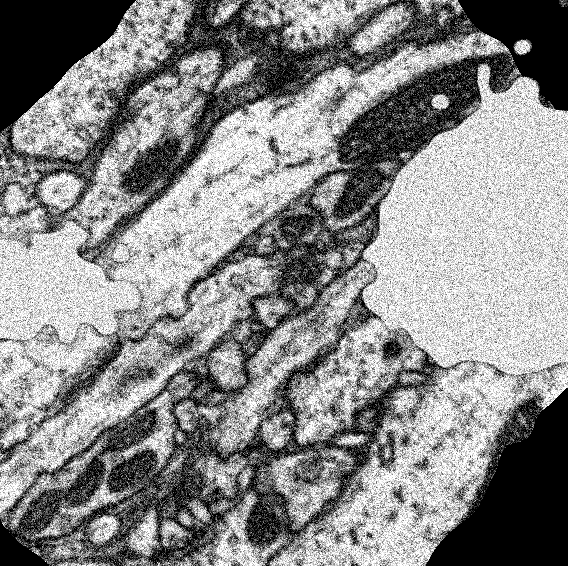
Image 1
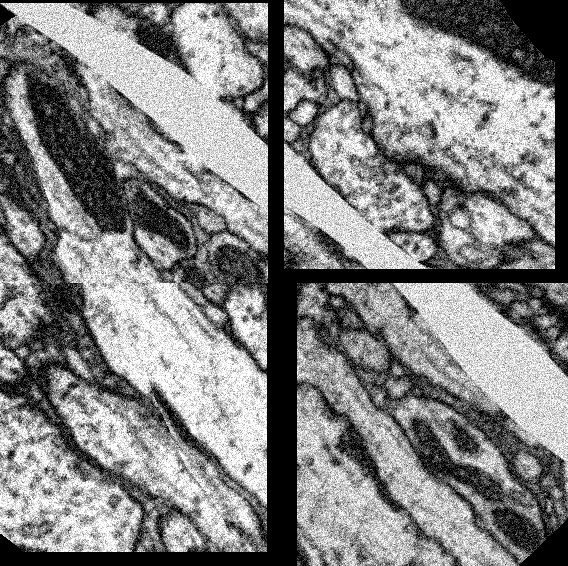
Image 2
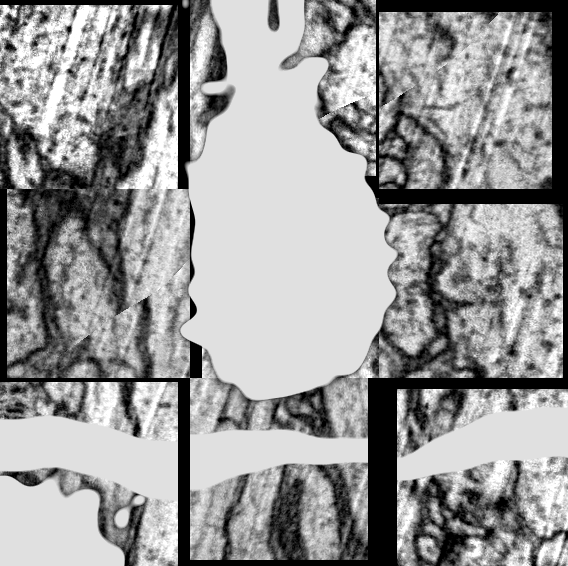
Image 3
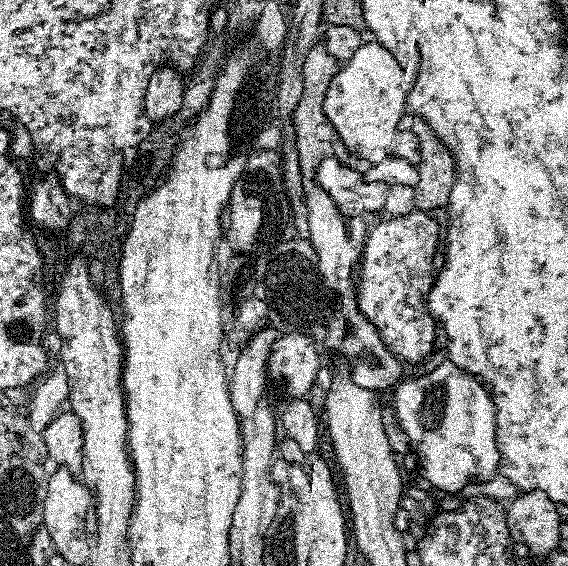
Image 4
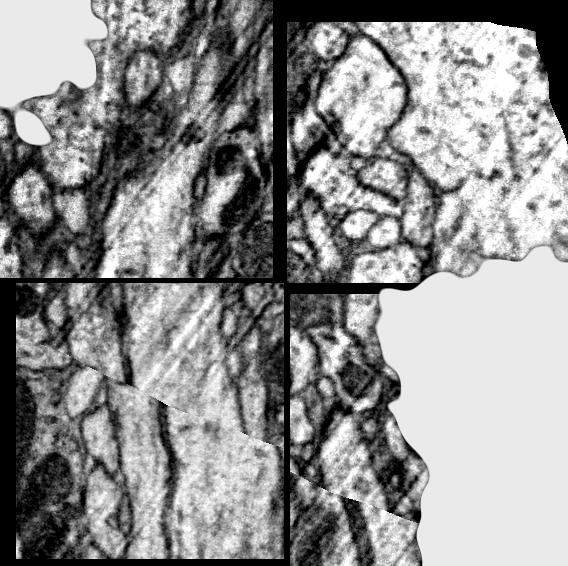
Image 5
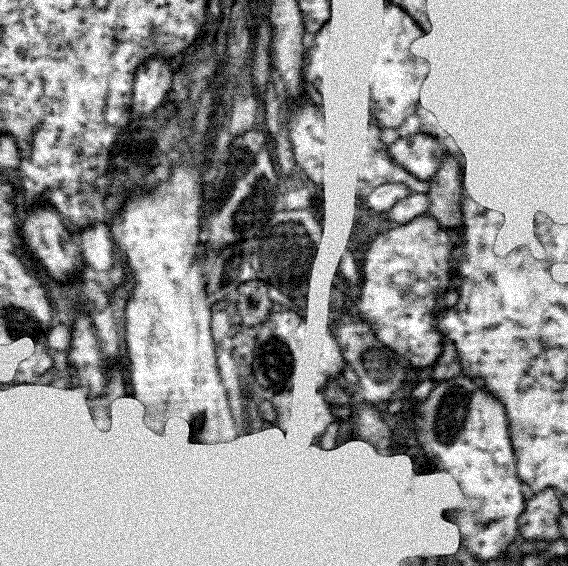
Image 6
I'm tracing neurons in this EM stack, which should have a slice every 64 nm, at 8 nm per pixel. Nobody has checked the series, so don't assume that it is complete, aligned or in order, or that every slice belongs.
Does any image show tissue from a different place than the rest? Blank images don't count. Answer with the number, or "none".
none

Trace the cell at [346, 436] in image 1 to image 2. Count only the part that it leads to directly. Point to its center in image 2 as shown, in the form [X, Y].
[432, 190]

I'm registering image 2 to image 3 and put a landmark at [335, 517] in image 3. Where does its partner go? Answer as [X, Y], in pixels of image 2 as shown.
[477, 433]

